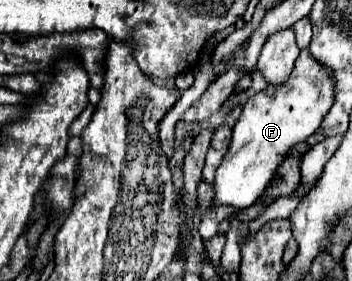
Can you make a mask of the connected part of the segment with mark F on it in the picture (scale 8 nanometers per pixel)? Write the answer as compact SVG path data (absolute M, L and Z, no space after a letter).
M301 50L285 84L267 86L247 100L233 126L231 146L215 172L211 210L219 206L249 208L263 194L273 170L281 164L283 154L297 142L303 142L305 136L309 138L329 112L333 104L333 82L327 78L327 72L311 58L309 50Z

